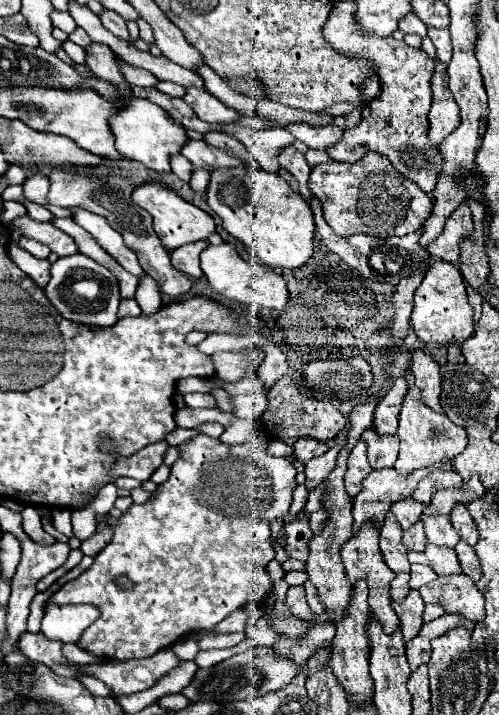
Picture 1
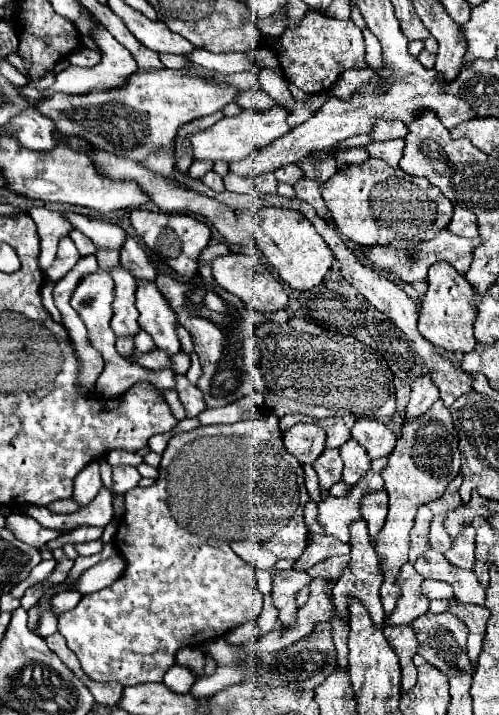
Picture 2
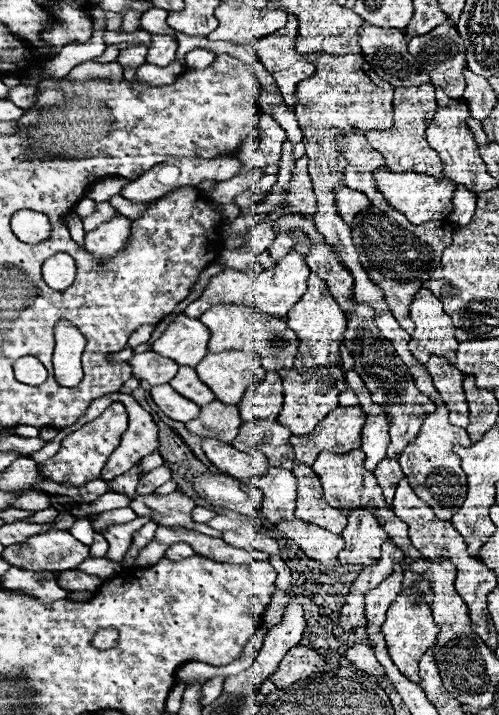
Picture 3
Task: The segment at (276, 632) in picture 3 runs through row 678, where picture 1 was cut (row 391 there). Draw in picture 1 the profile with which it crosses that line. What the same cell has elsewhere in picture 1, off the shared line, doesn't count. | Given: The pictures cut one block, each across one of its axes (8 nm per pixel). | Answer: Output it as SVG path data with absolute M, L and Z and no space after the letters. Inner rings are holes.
M248 378L242 382L226 384L224 390L232 400L232 414L238 418L260 418L262 412L268 408L268 390L260 382L260 378Z

